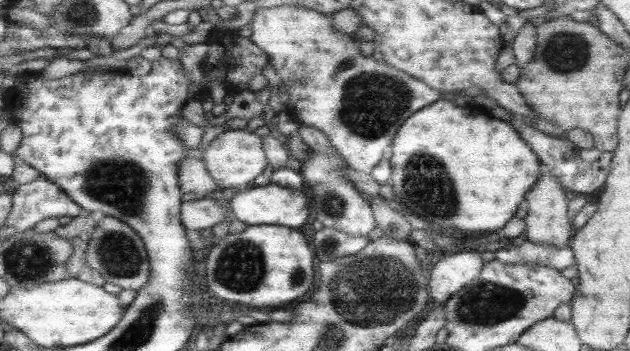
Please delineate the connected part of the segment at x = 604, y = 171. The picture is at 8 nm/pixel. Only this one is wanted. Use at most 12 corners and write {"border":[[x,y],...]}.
{"border":[[510,125],[566,191],[600,189],[611,152],[580,149],[567,138]]}

